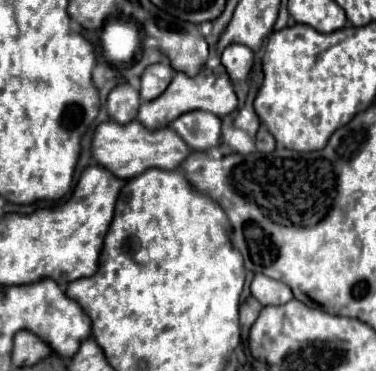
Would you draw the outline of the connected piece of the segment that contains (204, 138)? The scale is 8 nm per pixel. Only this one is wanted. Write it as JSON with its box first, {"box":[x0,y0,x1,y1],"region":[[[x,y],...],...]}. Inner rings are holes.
{"box":[170,112,220,150],"region":[[[186,112],[174,120],[170,128],[178,132],[192,150],[206,150],[220,144],[220,118],[210,112]]]}

